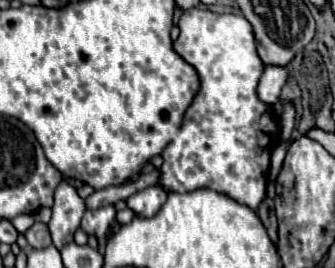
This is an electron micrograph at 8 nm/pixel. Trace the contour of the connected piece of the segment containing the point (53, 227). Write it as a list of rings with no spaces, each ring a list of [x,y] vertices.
[[[61,181],[55,189],[55,203],[51,207],[53,215],[49,221],[49,233],[53,239],[53,245],[61,249],[63,245],[73,241],[75,229],[79,229],[81,217],[85,213],[85,201],[77,195],[75,187],[71,187],[67,181]]]

